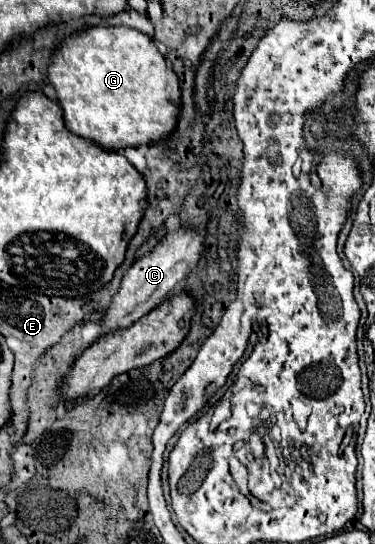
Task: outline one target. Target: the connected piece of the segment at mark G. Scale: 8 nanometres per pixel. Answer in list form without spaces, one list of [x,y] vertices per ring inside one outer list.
[[[96,26],[64,40],[52,56],[48,82],[56,88],[66,126],[72,130],[72,134],[82,136],[104,150],[118,152],[124,148],[150,146],[154,142],[168,140],[182,110],[182,88],[176,72],[158,52],[152,38],[128,26]]]

